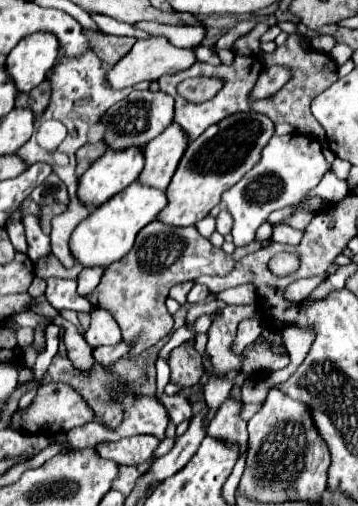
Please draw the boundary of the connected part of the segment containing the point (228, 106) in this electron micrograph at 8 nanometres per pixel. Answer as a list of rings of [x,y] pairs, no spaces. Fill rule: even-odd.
[[[236,57],[236,61],[232,65],[210,65],[210,63],[194,63],[188,71],[178,71],[178,73],[172,73],[172,75],[162,75],[158,79],[160,83],[160,91],[168,93],[174,97],[176,101],[176,113],[174,113],[174,121],[182,127],[182,131],[186,131],[186,137],[188,141],[194,141],[198,135],[202,135],[210,125],[222,121],[224,117],[232,115],[232,113],[240,113],[240,111],[250,111],[250,101],[248,101],[248,93],[250,89],[254,87],[256,79],[258,79],[258,73],[262,71],[262,63],[256,59],[256,57]],[[186,77],[220,77],[224,87],[214,95],[214,99],[210,101],[204,101],[204,103],[188,103],[184,101],[178,93],[176,93],[176,85],[186,79]]]

